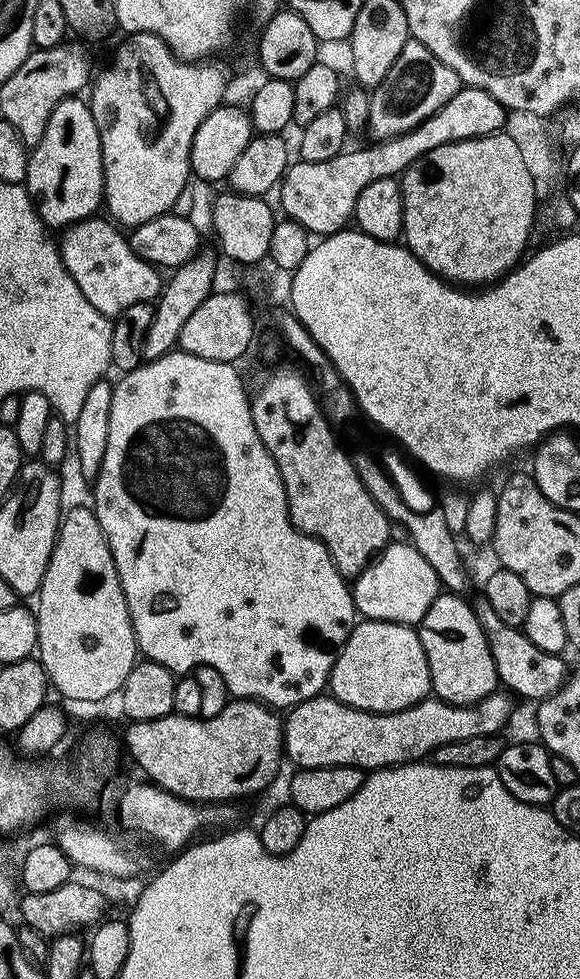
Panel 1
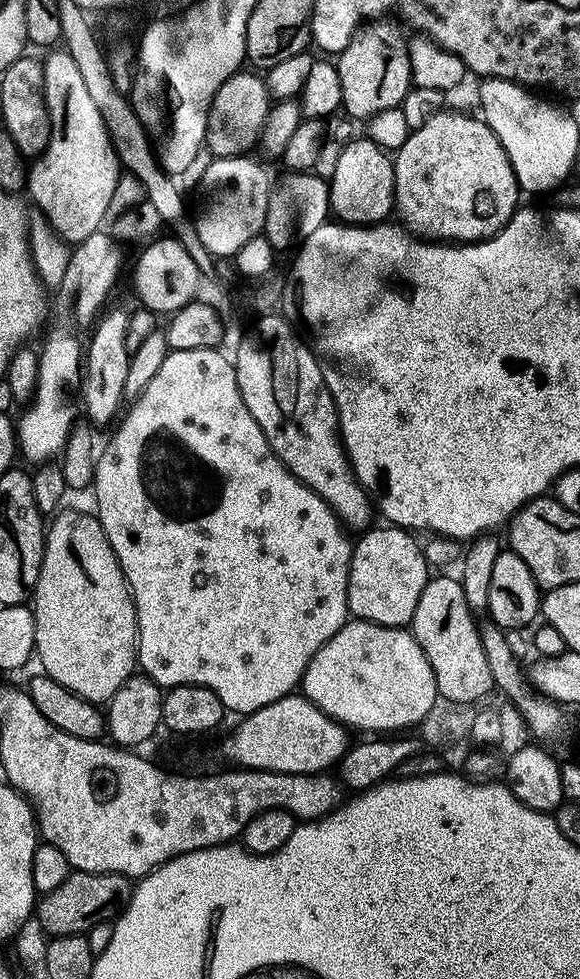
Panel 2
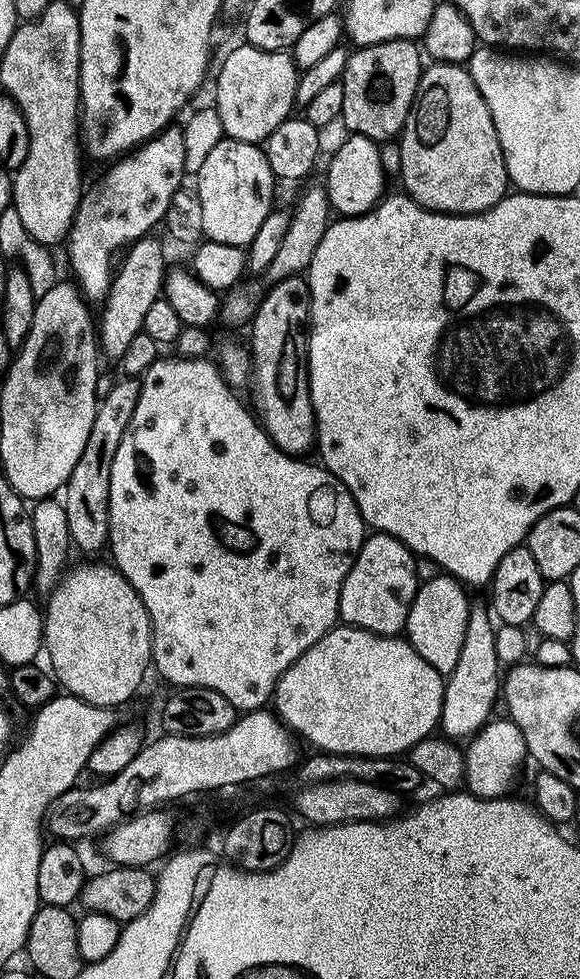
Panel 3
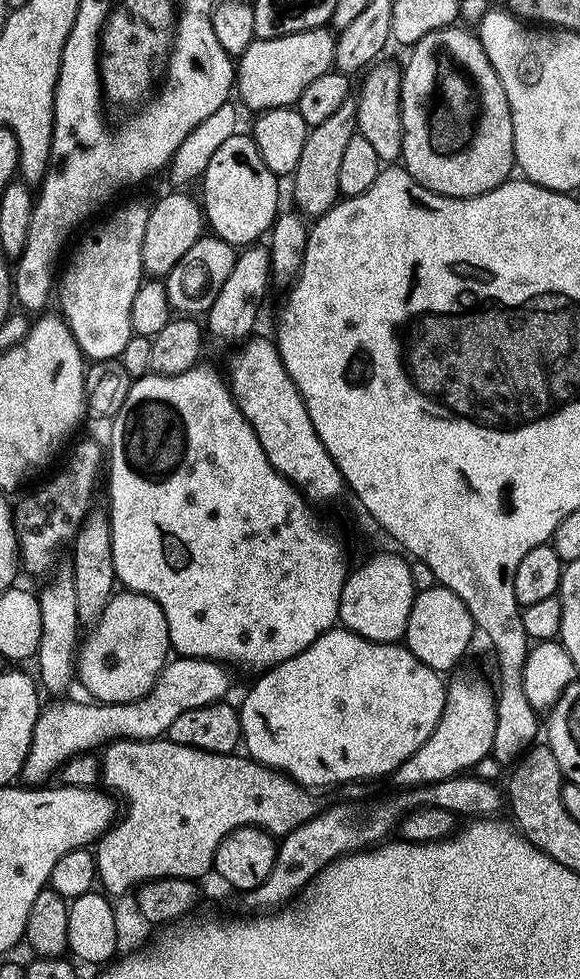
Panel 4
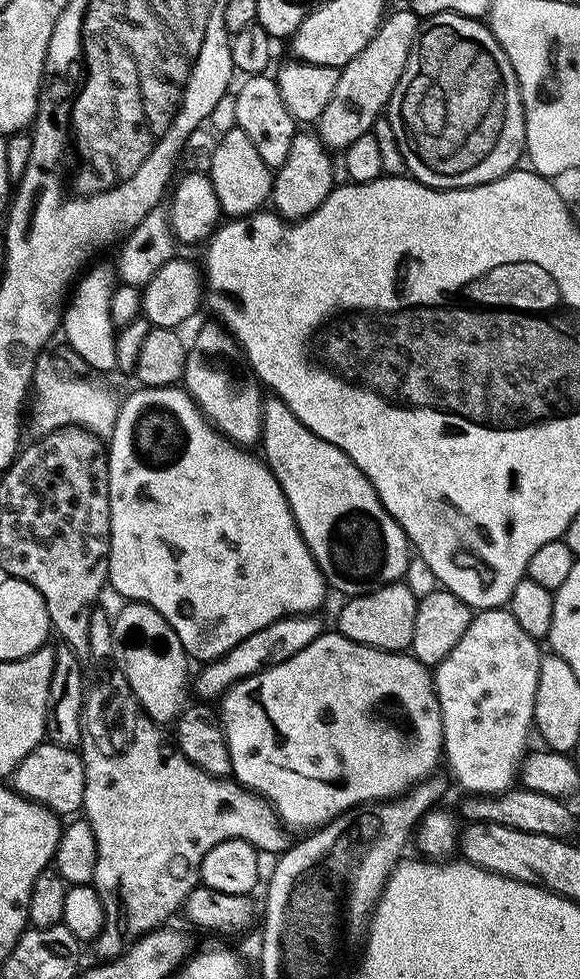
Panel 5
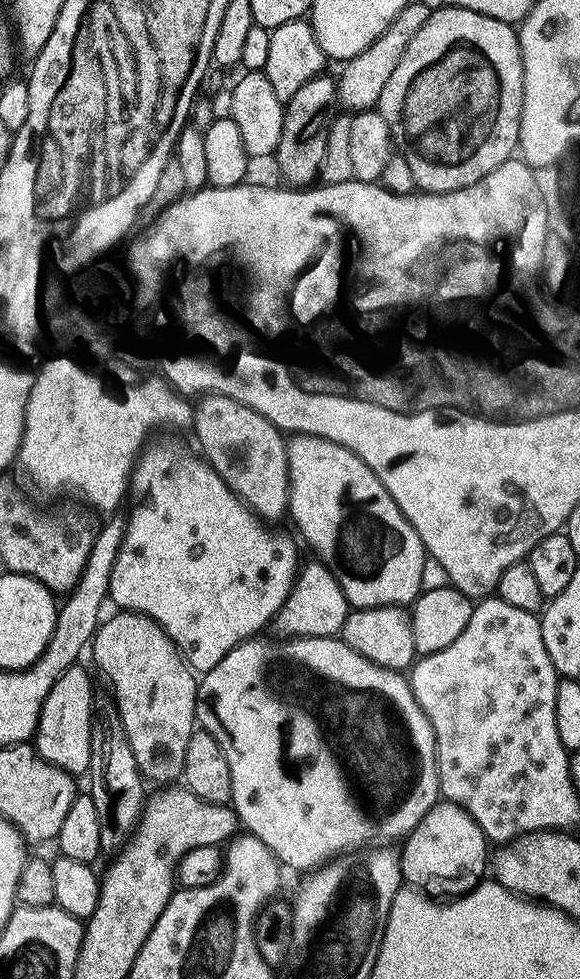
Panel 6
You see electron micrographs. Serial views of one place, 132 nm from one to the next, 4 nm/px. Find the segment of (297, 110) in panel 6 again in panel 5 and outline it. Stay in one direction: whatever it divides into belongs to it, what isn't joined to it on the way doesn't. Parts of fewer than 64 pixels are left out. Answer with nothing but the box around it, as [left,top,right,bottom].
[271,130,332,222]

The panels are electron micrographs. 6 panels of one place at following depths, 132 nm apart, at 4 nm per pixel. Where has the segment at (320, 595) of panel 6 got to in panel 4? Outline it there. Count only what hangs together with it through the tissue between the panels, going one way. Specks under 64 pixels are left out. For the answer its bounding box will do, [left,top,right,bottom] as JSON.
[22,656,232,786]

